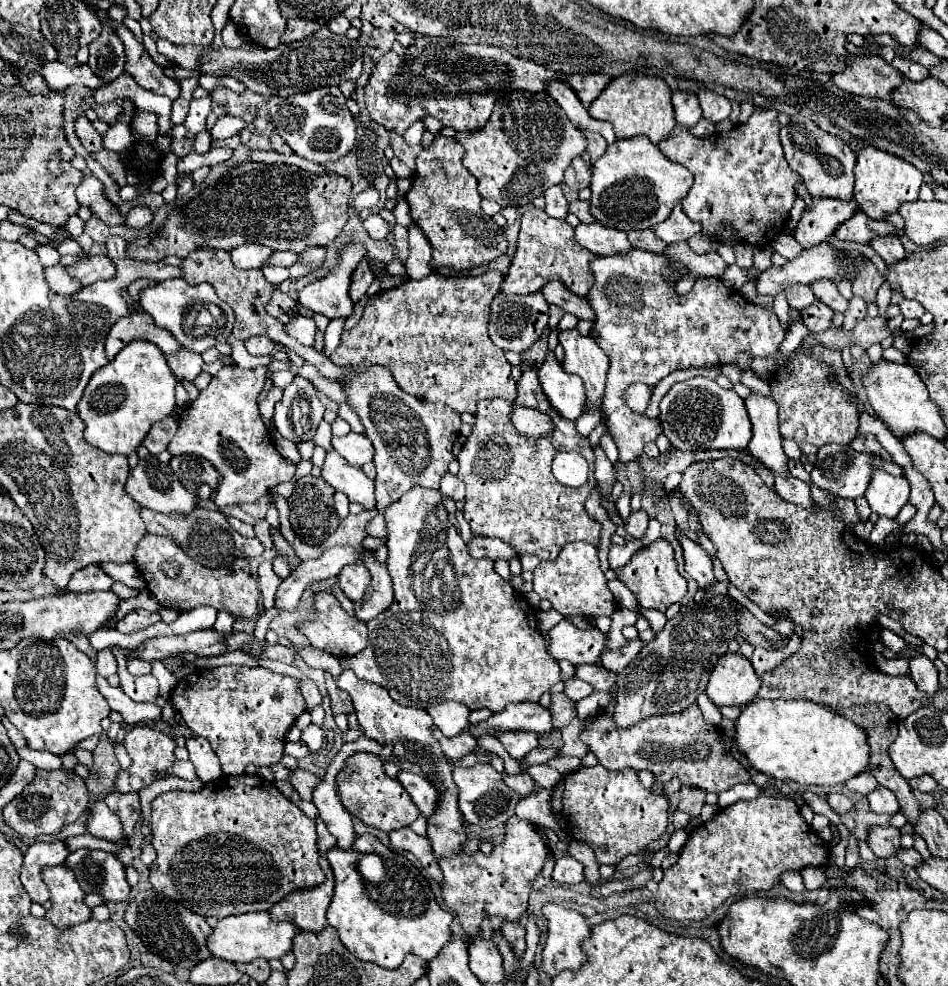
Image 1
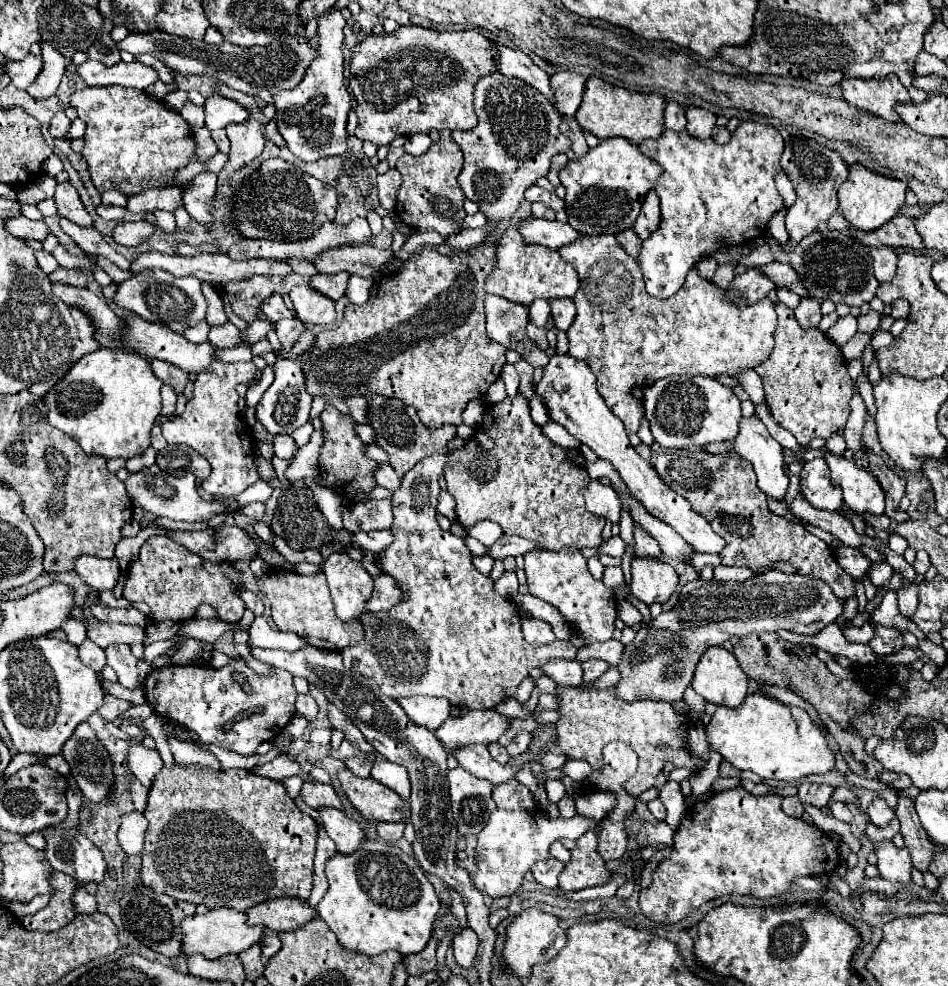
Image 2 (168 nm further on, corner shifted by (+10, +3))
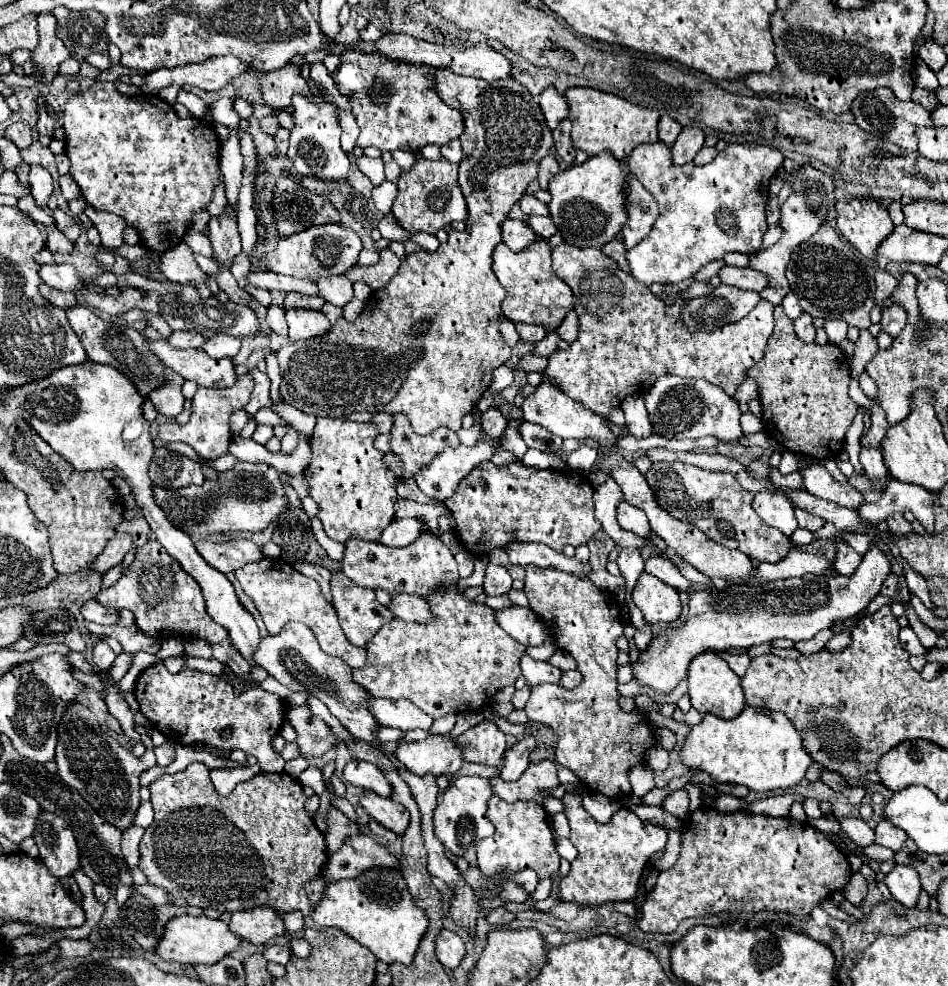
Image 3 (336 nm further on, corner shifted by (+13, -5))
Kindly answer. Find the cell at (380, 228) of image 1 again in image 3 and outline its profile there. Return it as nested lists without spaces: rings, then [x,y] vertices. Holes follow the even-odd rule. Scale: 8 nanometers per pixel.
[[[324,224],[324,226],[314,226],[310,230],[304,230],[302,234],[280,238],[278,244],[274,246],[274,250],[260,258],[260,264],[264,270],[276,272],[276,274],[288,274],[294,278],[316,280],[320,276],[344,274],[350,266],[354,266],[358,262],[360,250],[362,250],[362,240],[354,230],[342,228],[338,224]]]

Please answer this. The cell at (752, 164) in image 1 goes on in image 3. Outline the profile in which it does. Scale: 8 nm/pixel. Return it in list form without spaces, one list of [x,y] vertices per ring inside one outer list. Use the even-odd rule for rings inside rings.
[[[642,144],[642,146],[634,148],[634,152],[628,156],[628,170],[630,170],[630,172],[644,184],[644,188],[650,190],[650,194],[656,198],[656,202],[658,202],[658,206],[660,206],[660,214],[658,214],[658,218],[656,218],[656,222],[654,222],[650,234],[648,234],[640,244],[636,244],[634,248],[630,248],[630,250],[626,252],[626,258],[628,258],[628,262],[630,262],[630,272],[632,272],[632,276],[634,276],[638,282],[646,284],[646,286],[650,286],[650,284],[678,284],[678,282],[682,282],[682,280],[686,280],[686,278],[692,278],[704,264],[708,264],[708,262],[712,262],[712,260],[720,260],[726,252],[742,252],[742,254],[754,254],[754,252],[758,252],[758,250],[760,250],[760,244],[762,244],[762,236],[764,236],[764,232],[768,230],[768,226],[766,226],[766,190],[768,190],[768,184],[770,184],[770,176],[776,176],[776,170],[778,170],[778,166],[782,164],[782,160],[784,160],[782,152],[776,150],[776,148],[772,148],[772,146],[760,146],[760,144],[728,144],[726,150],[720,151],[720,154],[718,154],[710,164],[706,164],[706,166],[696,166],[694,162],[676,166],[676,164],[672,164],[670,150],[666,150],[666,148],[654,150],[654,144]]]

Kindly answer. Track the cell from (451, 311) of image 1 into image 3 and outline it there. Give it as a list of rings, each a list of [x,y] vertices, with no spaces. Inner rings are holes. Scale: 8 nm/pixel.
[[[438,70],[438,94],[442,100],[446,100],[450,106],[454,106],[456,110],[460,110],[464,114],[464,122],[466,122],[466,128],[460,136],[460,142],[462,142],[462,160],[460,160],[460,178],[458,178],[458,184],[462,188],[462,194],[464,194],[464,200],[468,204],[468,224],[466,224],[466,234],[450,234],[446,244],[440,244],[440,248],[436,252],[426,252],[426,250],[418,250],[410,256],[406,256],[402,260],[402,266],[398,268],[396,276],[380,290],[372,292],[370,298],[366,300],[366,306],[362,310],[362,314],[354,320],[354,322],[348,322],[344,316],[336,320],[336,324],[322,336],[314,336],[310,340],[300,340],[300,342],[294,342],[294,344],[288,344],[284,348],[280,348],[280,352],[276,352],[278,356],[278,362],[280,362],[280,374],[282,374],[282,384],[280,384],[280,396],[286,404],[306,412],[306,414],[312,414],[312,416],[330,416],[330,418],[344,418],[346,414],[352,414],[352,412],[370,412],[370,414],[378,414],[378,412],[388,412],[388,414],[394,414],[394,412],[404,412],[410,422],[412,422],[412,428],[416,434],[430,434],[432,430],[440,428],[440,426],[446,426],[450,430],[458,430],[460,424],[462,424],[462,418],[472,412],[478,404],[478,400],[482,398],[482,394],[490,388],[492,384],[492,372],[502,366],[508,358],[510,358],[510,348],[506,346],[506,342],[502,340],[502,336],[498,334],[498,328],[496,328],[496,322],[494,318],[502,316],[502,310],[500,310],[500,302],[506,294],[506,290],[502,288],[502,284],[498,282],[496,274],[492,272],[492,252],[496,248],[498,242],[502,242],[502,222],[508,218],[508,212],[510,208],[522,198],[522,194],[526,192],[528,184],[532,180],[536,180],[538,176],[538,162],[548,156],[554,148],[554,140],[552,140],[552,130],[548,128],[546,120],[544,120],[544,114],[540,110],[540,104],[534,100],[534,96],[526,90],[526,86],[522,86],[520,82],[508,78],[508,80],[494,80],[494,82],[486,82],[486,80],[476,80],[476,78],[466,78],[466,76],[458,76],[450,70]]]

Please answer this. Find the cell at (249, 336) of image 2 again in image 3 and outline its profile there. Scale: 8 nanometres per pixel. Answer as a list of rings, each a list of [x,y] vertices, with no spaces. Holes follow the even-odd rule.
[[[214,334],[206,344],[204,350],[210,358],[234,358],[240,352],[242,336],[228,336],[228,334]]]

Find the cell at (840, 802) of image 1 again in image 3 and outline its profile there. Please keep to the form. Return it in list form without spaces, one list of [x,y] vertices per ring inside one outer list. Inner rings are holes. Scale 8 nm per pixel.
[[[842,816],[842,818],[838,818],[838,824],[842,826],[844,834],[850,840],[854,840],[858,846],[870,846],[870,844],[874,844],[874,832],[872,832],[872,828],[864,820]]]

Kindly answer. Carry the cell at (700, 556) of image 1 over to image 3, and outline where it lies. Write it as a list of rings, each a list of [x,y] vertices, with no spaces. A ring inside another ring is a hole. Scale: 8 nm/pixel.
[[[622,500],[618,504],[618,524],[624,530],[630,530],[630,532],[638,534],[640,538],[648,538],[652,534],[652,528],[648,524],[646,514],[640,508],[634,508],[632,504],[628,504],[626,500]]]

